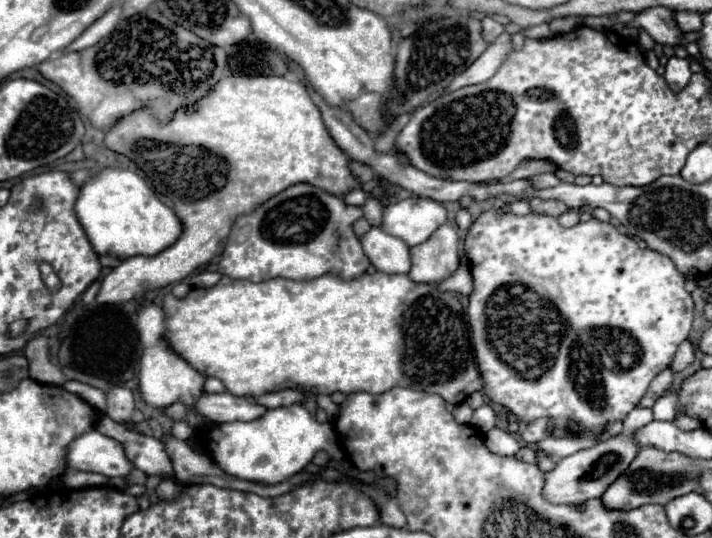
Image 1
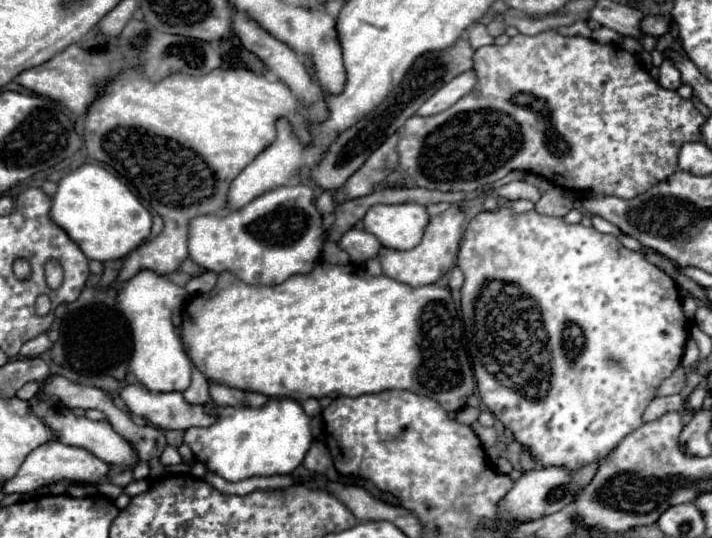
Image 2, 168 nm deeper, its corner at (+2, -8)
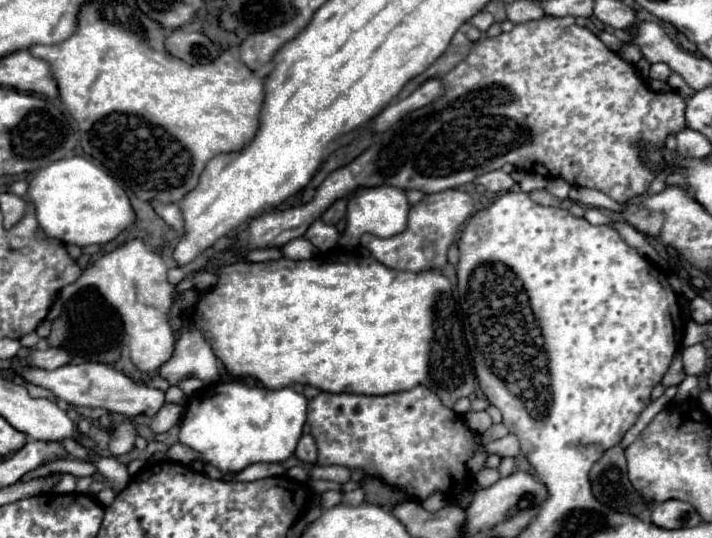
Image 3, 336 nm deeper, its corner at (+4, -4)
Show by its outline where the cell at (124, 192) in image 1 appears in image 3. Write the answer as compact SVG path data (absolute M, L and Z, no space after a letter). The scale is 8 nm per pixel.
M82 156L60 158L40 168L28 182L28 200L36 208L40 228L50 238L62 240L64 244L106 244L136 220L122 186Z

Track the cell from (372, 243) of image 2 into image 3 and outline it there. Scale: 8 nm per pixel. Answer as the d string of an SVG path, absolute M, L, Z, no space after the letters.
M314 220L314 222L308 226L304 238L310 240L318 250L326 252L326 250L330 250L330 248L336 246L336 242L338 242L338 238L340 238L340 232L338 232L334 226L324 224L322 220Z

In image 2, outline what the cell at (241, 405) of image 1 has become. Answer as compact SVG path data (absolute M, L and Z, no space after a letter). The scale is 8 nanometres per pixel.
M132 384L120 390L120 398L128 404L130 412L134 416L146 418L150 424L162 430L188 430L192 426L212 426L218 418L210 412L204 404L188 404L180 392L166 392L166 394L154 394L146 390L142 384Z

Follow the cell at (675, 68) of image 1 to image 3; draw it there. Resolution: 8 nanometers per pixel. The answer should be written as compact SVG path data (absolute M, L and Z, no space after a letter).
M652 64L652 66L650 66L650 78L652 78L652 80L662 80L662 82L666 82L668 76L670 76L670 68L668 68L666 64Z

